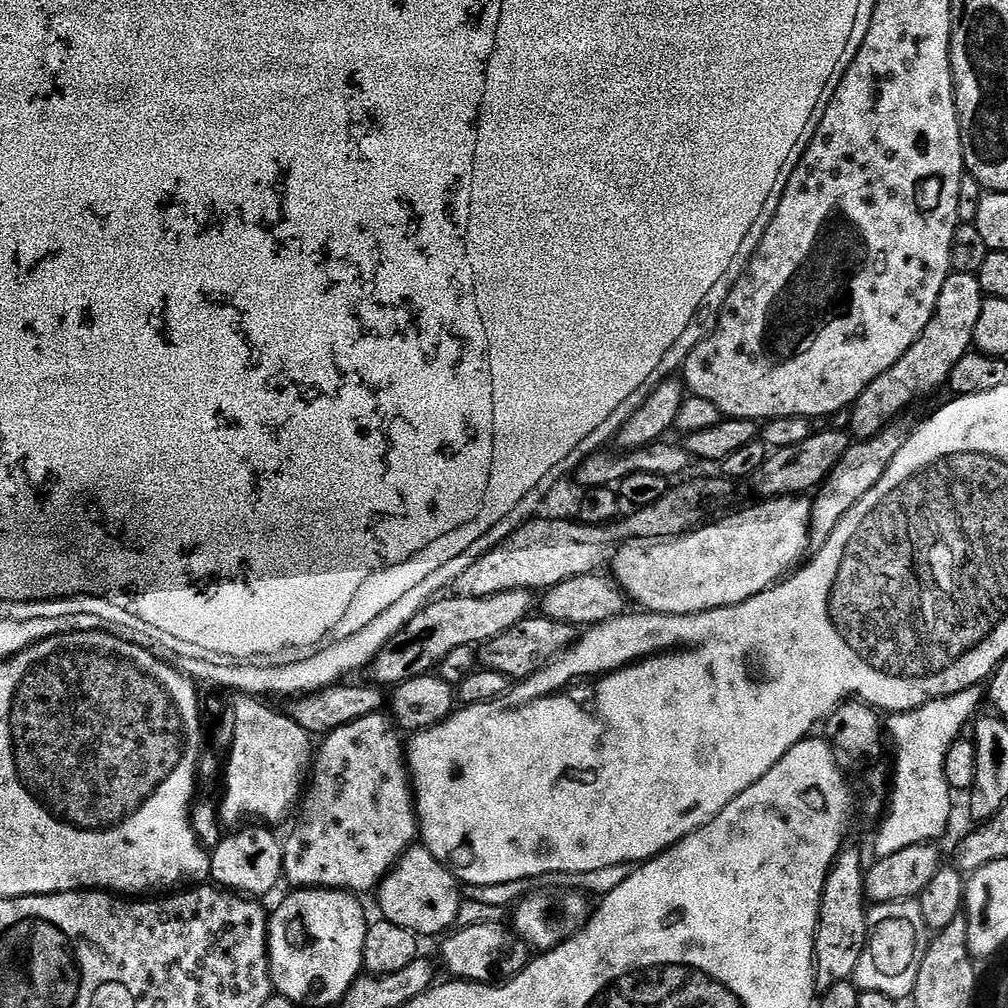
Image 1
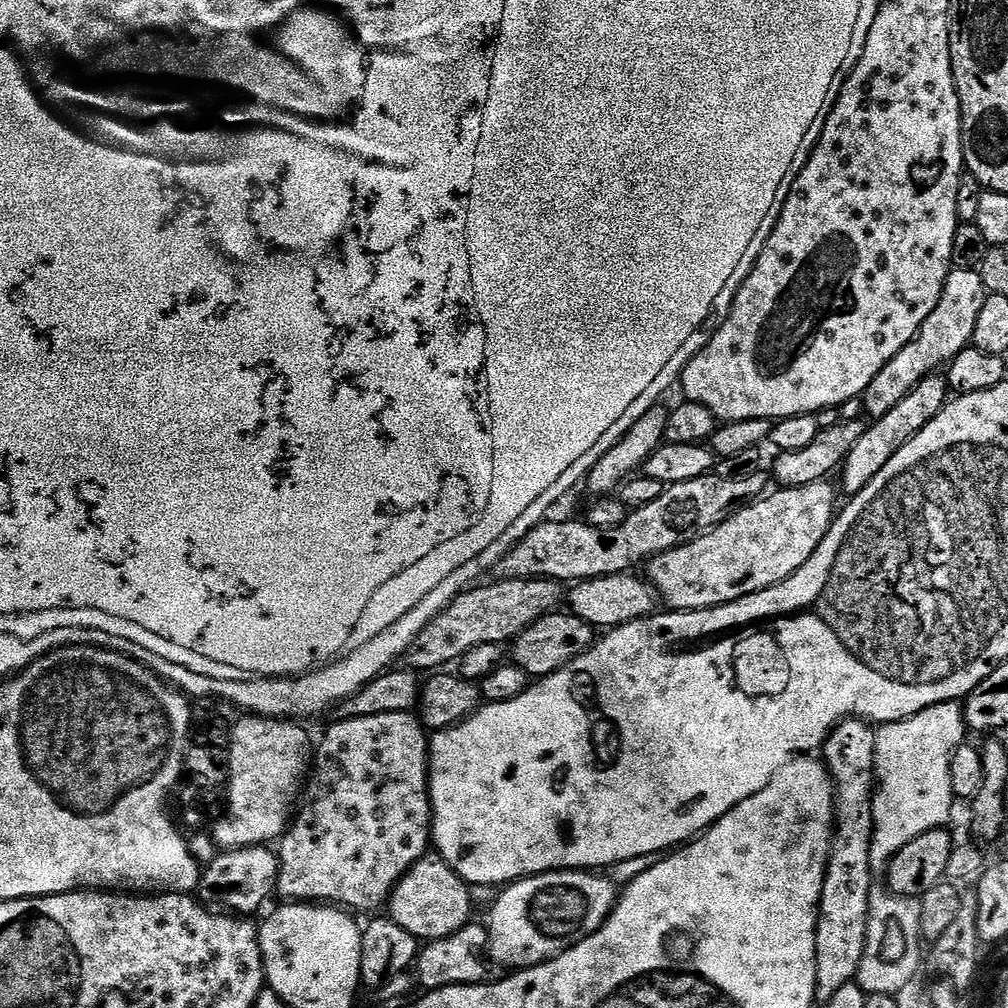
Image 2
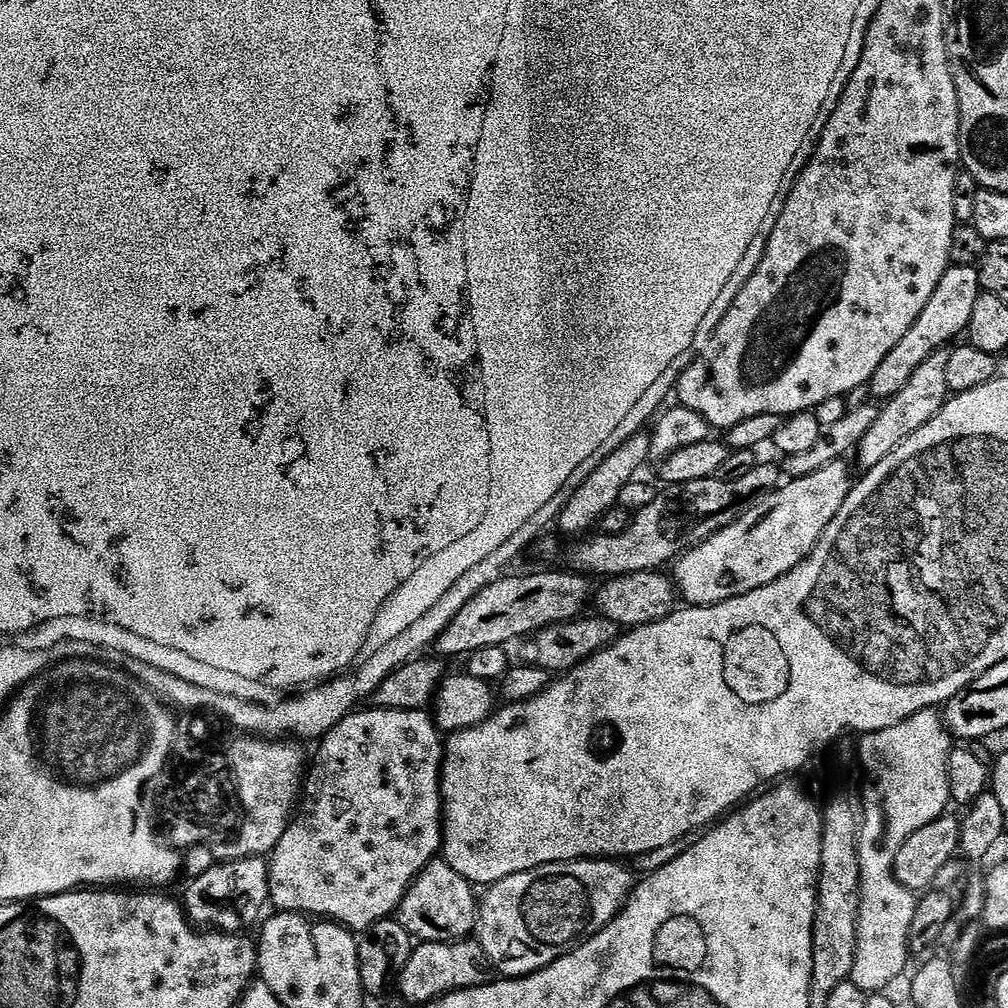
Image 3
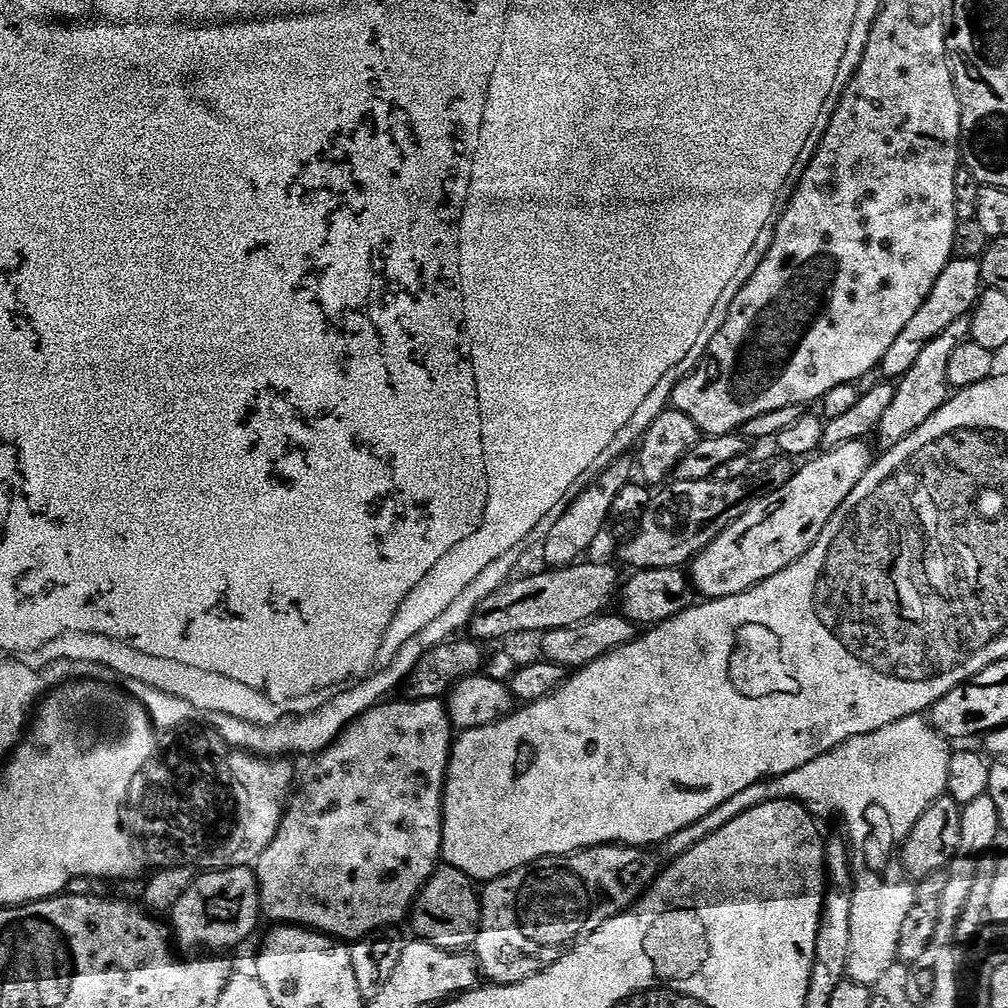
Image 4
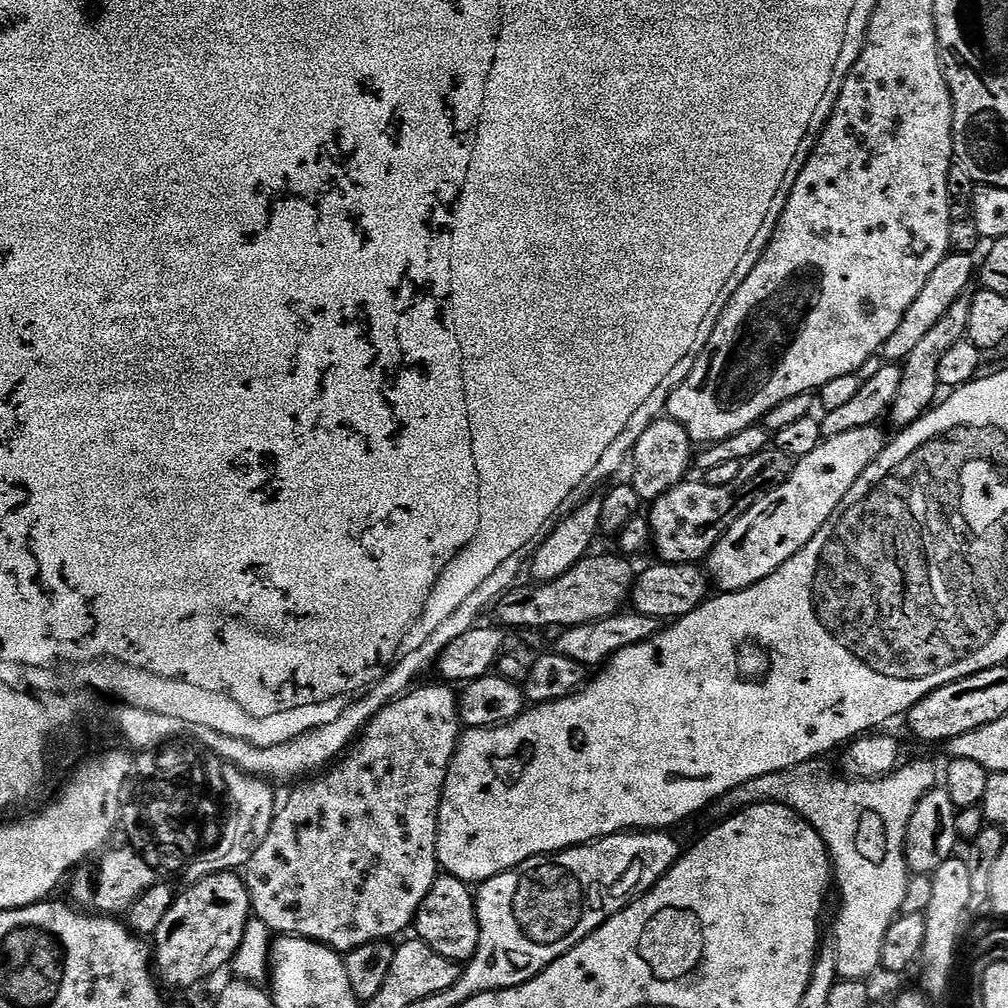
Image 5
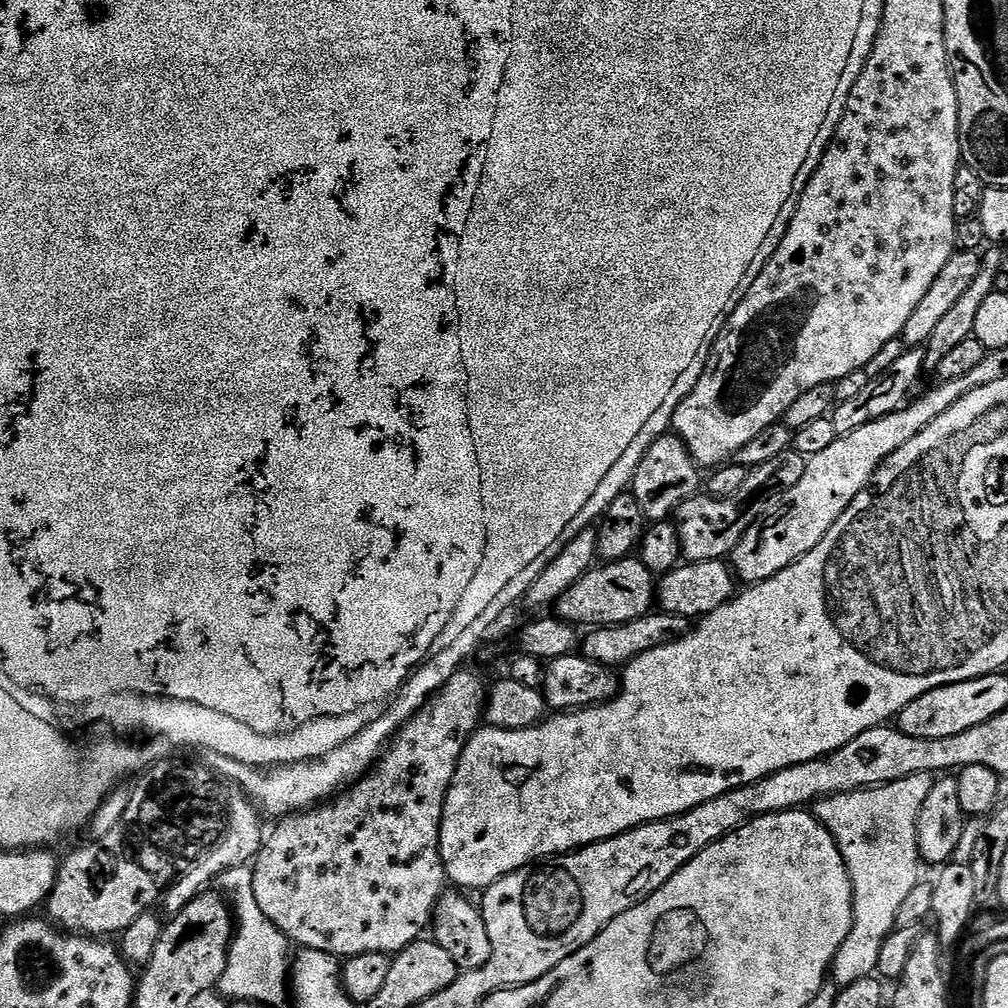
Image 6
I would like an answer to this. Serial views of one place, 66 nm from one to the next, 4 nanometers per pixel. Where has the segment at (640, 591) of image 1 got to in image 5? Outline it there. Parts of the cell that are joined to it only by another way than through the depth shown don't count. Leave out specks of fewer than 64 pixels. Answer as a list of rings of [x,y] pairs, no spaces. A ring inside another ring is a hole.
[[[873,426],[829,436],[821,442],[818,450],[814,450],[814,454],[799,457],[795,461],[796,469],[793,470],[792,477],[785,484],[784,481],[777,483],[774,490],[765,491],[760,499],[751,505],[746,515],[736,520],[732,529],[712,549],[706,561],[711,583],[715,587],[717,584],[720,592],[740,592],[777,572],[783,564],[790,562],[790,558],[794,558],[794,554],[802,551],[811,540],[817,539],[825,531],[829,521],[841,511],[845,501],[853,495],[852,487],[860,484],[860,475],[884,453],[886,438],[880,430]]]

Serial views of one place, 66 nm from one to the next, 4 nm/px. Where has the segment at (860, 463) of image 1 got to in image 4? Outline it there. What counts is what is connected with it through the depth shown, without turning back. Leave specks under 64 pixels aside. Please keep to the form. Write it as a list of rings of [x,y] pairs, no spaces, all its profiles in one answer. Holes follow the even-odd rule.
[[[971,319],[967,324],[956,322],[954,324],[956,328],[952,328],[952,332],[942,330],[938,338],[931,340],[922,350],[922,354],[918,354],[918,362],[914,362],[914,366],[910,366],[910,370],[906,370],[906,374],[899,377],[894,399],[891,400],[886,414],[882,414],[882,422],[878,422],[874,431],[875,438],[880,439],[881,449],[893,448],[898,446],[898,442],[902,442],[902,438],[910,438],[910,434],[914,434],[918,426],[930,422],[930,418],[934,418],[936,411],[950,399],[946,378],[946,369],[950,366],[950,354],[954,354],[954,350],[958,350],[958,346],[972,334]]]

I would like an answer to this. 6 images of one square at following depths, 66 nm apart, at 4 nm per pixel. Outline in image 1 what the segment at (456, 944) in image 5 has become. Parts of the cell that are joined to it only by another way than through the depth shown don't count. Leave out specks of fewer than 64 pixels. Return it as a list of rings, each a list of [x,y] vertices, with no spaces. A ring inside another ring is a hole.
[[[420,842],[408,848],[404,857],[388,871],[388,877],[380,883],[378,895],[379,915],[394,922],[394,926],[402,926],[402,930],[415,932],[420,938],[447,933],[455,925],[462,903],[462,888],[456,875]]]

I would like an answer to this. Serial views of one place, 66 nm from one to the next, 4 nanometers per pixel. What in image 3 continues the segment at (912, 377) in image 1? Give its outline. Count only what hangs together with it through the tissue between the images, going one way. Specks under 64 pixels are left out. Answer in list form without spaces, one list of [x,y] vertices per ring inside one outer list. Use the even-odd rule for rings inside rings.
[[[957,264],[944,271],[942,282],[938,282],[938,290],[934,290],[934,298],[926,302],[926,310],[922,310],[918,322],[906,330],[906,338],[902,338],[902,342],[898,342],[898,346],[894,346],[894,350],[882,358],[882,366],[874,370],[870,389],[877,396],[877,401],[883,402],[898,394],[898,390],[910,382],[914,370],[918,370],[918,366],[922,366],[930,354],[939,348],[948,348],[955,336],[963,337],[967,333],[970,314],[974,314],[974,302],[978,302],[981,291],[980,274],[973,265]]]

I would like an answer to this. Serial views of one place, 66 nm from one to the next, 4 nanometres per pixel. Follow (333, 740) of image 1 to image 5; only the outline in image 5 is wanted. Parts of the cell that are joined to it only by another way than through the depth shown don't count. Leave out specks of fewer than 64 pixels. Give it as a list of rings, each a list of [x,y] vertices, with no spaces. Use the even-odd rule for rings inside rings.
[[[444,682],[435,683],[429,688],[420,688],[417,692],[409,691],[381,708],[368,721],[362,735],[351,745],[350,751],[343,759],[333,763],[327,769],[329,772],[325,776],[317,775],[312,778],[317,778],[317,780],[312,780],[309,784],[294,789],[289,794],[288,801],[285,804],[283,801],[279,805],[270,826],[269,836],[262,842],[262,846],[258,847],[258,852],[254,854],[246,867],[246,883],[251,896],[251,911],[254,913],[255,919],[262,921],[272,934],[313,940],[332,948],[335,952],[347,954],[367,944],[391,941],[393,939],[391,936],[396,936],[399,932],[406,931],[407,928],[409,931],[413,927],[416,915],[424,899],[430,894],[438,875],[436,839],[440,829],[440,801],[444,798],[444,784],[448,781],[452,759],[456,757],[456,750],[462,735],[461,705],[458,703],[457,689]]]

